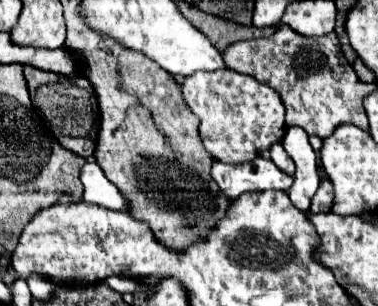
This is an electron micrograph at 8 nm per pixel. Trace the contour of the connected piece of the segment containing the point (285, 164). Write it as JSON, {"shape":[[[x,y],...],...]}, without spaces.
{"shape":[[[274,143],[274,145],[270,147],[270,159],[272,159],[284,173],[294,175],[294,163],[292,163],[292,159],[286,155],[286,151],[282,149],[282,143]]]}

